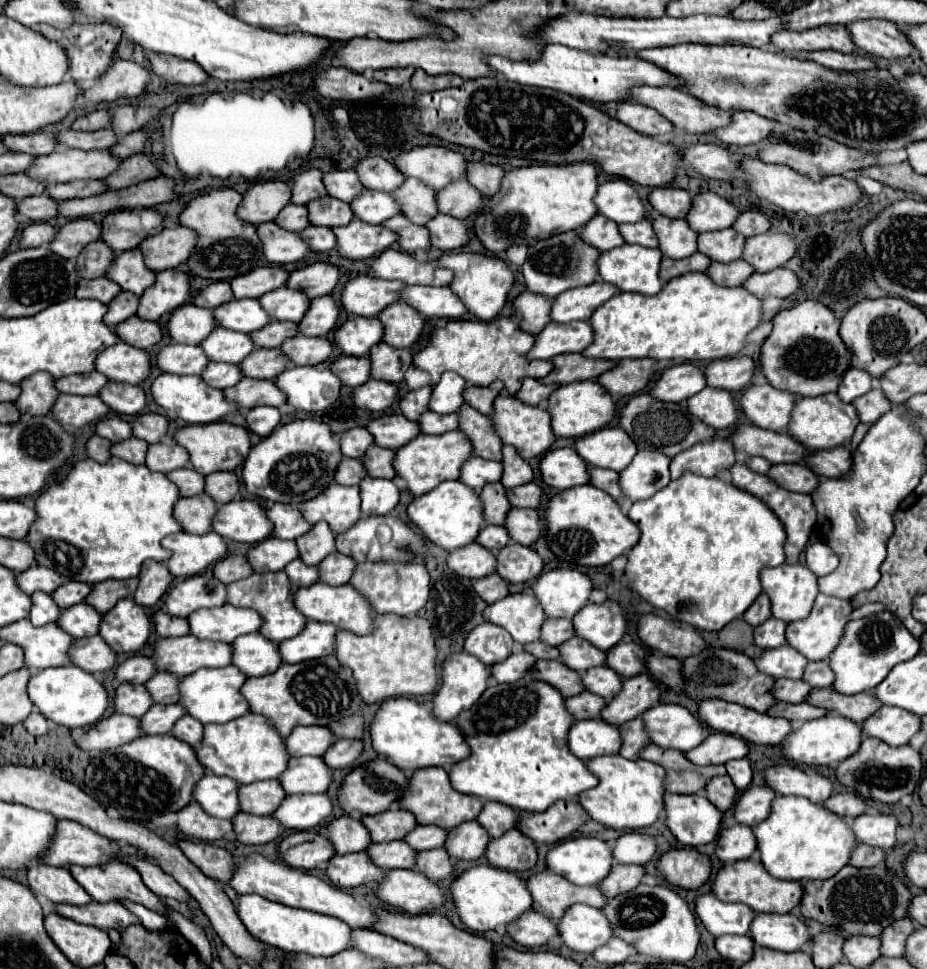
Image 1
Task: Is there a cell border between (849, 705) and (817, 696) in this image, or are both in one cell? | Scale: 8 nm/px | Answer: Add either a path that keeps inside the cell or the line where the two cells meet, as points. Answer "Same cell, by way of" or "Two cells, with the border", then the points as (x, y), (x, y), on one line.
Same cell, by way of (833, 704)

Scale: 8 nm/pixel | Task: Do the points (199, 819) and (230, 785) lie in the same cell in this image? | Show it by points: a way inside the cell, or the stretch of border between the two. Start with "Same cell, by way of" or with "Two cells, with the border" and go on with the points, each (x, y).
Two cells, with the border (193, 801), (195, 801), (195, 803), (198, 803), (204, 809), (204, 812), (207, 812), (210, 816), (213, 816), (214, 818), (231, 820)

